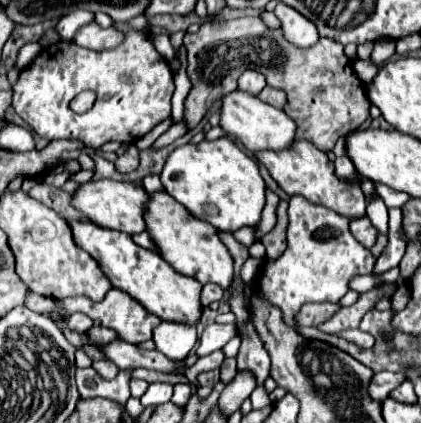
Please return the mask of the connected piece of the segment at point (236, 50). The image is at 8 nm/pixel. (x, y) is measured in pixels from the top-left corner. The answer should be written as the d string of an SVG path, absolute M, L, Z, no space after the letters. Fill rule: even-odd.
M244 16L244 18L236 18L236 20L204 22L196 34L186 32L184 48L186 48L186 56L188 56L186 74L190 76L190 82L192 82L192 90L184 102L184 124L188 130L198 126L198 122L204 118L204 114L212 108L212 104L216 100L220 100L224 94L230 94L234 90L234 82L238 80L238 76L242 74L242 70L248 64L256 64L256 70L260 70L266 76L268 86L280 88L288 94L288 104L286 104L284 112L298 124L296 138L312 142L322 152L332 150L340 136L354 132L370 116L368 114L370 102L362 88L362 82L354 74L352 62L344 56L344 46L336 40L320 38L314 46L300 50L300 48L288 44L282 38L280 30L268 30L258 16Z

